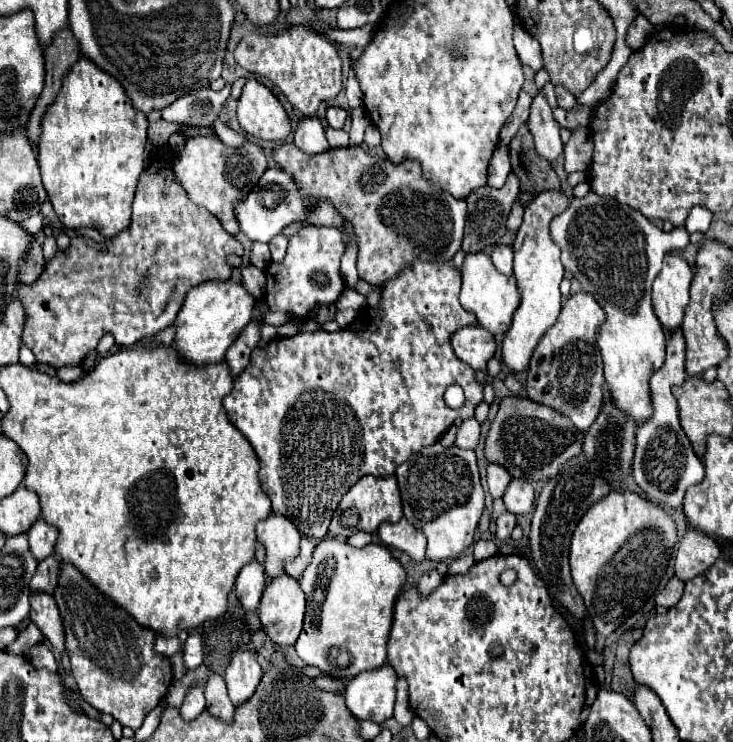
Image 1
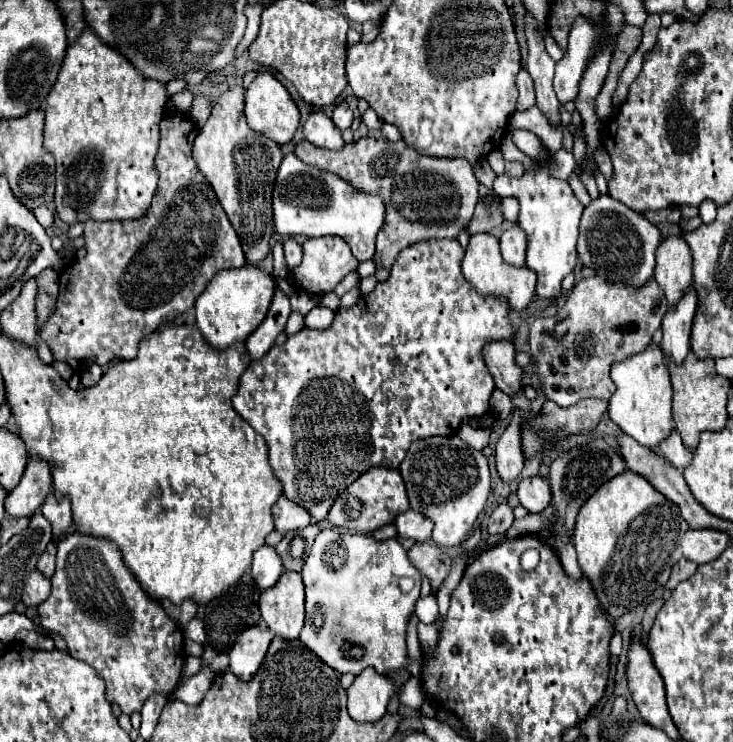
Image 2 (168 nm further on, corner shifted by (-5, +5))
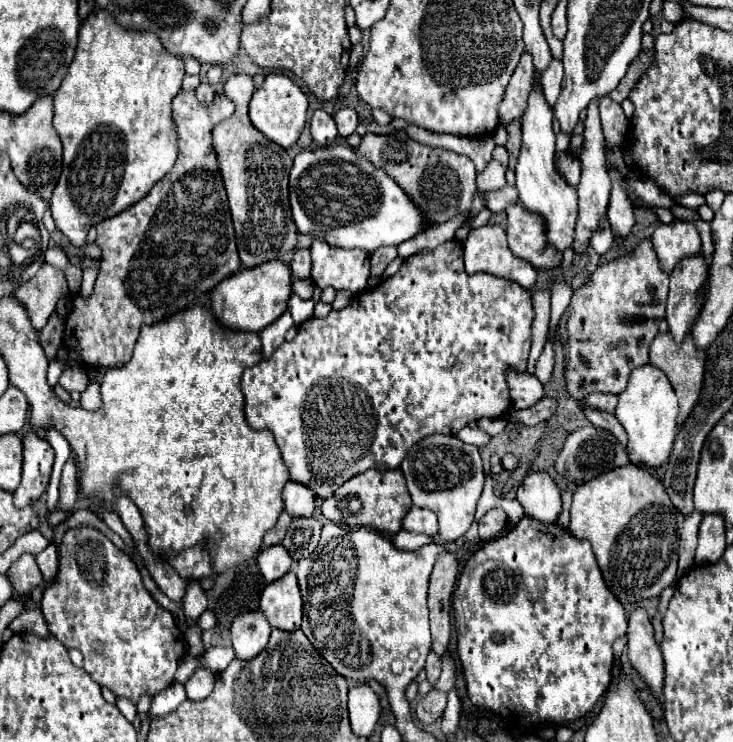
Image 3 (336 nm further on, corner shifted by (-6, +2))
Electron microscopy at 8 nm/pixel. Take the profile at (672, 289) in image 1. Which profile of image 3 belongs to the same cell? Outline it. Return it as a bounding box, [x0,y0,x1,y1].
[652,220,702,272]

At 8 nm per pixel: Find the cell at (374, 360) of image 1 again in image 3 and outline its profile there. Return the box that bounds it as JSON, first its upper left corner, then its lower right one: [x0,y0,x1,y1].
[242,240,534,498]

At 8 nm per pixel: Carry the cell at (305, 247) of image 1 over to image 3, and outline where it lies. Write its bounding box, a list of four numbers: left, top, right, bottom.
[310,240,370,294]

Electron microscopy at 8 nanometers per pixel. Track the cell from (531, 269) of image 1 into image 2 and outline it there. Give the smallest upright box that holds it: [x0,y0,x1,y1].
[493,159,583,299]

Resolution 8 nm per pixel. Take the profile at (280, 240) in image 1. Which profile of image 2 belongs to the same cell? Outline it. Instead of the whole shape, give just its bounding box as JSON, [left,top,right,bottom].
[283,237,301,267]

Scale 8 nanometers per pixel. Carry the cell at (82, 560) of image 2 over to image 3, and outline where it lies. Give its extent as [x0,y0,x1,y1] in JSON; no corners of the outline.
[42,526,184,704]

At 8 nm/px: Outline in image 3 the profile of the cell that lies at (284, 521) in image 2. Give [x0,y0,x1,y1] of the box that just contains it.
[284,480,316,518]

